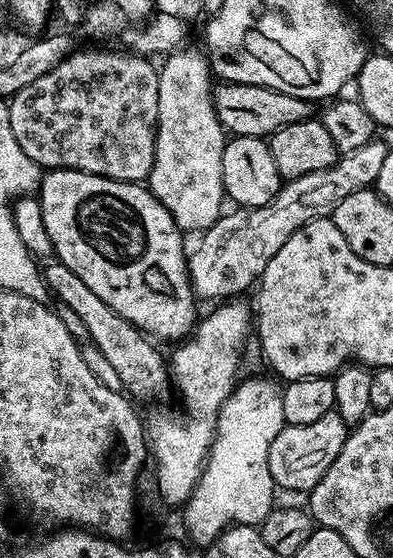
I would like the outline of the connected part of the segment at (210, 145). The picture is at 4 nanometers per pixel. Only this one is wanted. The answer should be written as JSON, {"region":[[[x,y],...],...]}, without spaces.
{"region":[[[181,48],[165,57],[159,67],[158,124],[154,164],[146,185],[174,216],[181,231],[209,230],[226,206],[222,180],[222,152],[226,131],[214,112],[214,75],[199,49]]]}

